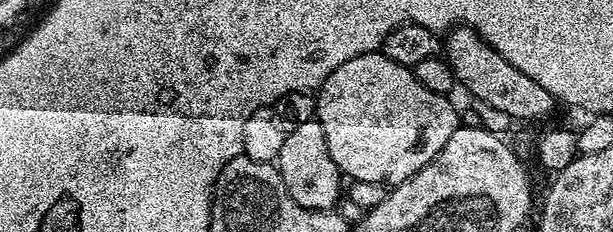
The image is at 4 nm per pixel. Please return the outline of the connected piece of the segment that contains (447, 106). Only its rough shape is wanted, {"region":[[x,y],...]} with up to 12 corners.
{"region":[[382,51],[315,94],[345,178],[395,187],[461,126]]}

